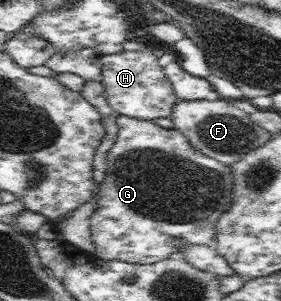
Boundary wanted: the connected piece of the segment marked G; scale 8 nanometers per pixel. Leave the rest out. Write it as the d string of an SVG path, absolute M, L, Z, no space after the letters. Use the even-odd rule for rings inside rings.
M121 114L118 115L117 124L119 132L107 155L106 175L97 187L98 199L91 217L94 255L106 261L117 259L148 265L179 251L179 247L173 245L174 238L183 239L183 246L208 245L215 241L215 225L232 203L231 166L198 151L176 128L164 129L152 120L135 119Z

